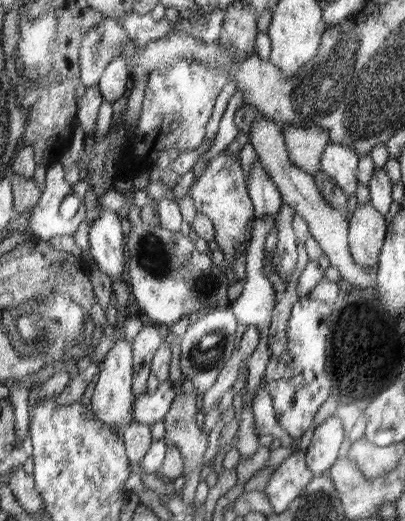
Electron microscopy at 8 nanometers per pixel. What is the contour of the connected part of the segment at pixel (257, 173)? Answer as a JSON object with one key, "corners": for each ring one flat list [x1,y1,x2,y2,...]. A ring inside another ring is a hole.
{"corners":[[255,160,247,180,251,200,255,206,255,218,272,218,276,220,282,208,282,196,274,181,266,174,259,160]]}

